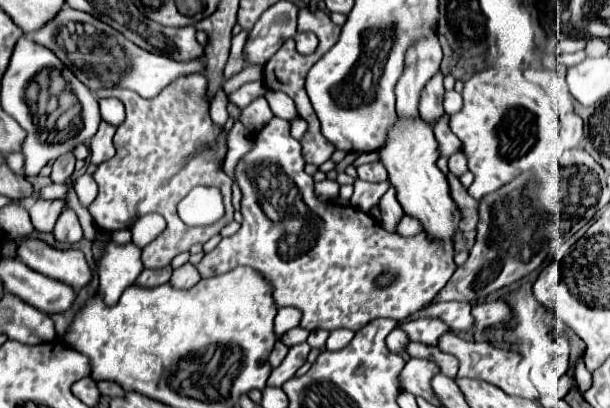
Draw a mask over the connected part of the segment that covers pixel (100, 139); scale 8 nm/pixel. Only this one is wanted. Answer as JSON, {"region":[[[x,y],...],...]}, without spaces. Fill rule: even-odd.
{"region":[[[101,120],[99,132],[91,140],[91,162],[93,164],[101,164],[101,162],[113,158],[113,154],[115,154],[115,148],[113,148],[115,130],[117,130],[117,126]]]}

